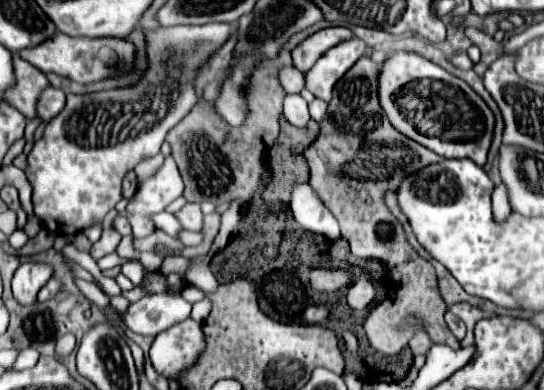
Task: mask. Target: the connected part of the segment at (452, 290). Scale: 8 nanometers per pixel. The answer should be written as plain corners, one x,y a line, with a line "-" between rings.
427,257
427,259
431,261
431,265
433,265
435,271
437,271
439,293
441,293
441,297
443,297
443,301
445,301
447,305
453,305
453,303
459,303
459,301
471,301
471,297
461,289
461,285
457,283
457,279
451,277
449,271
447,271
441,263
437,263
433,257

